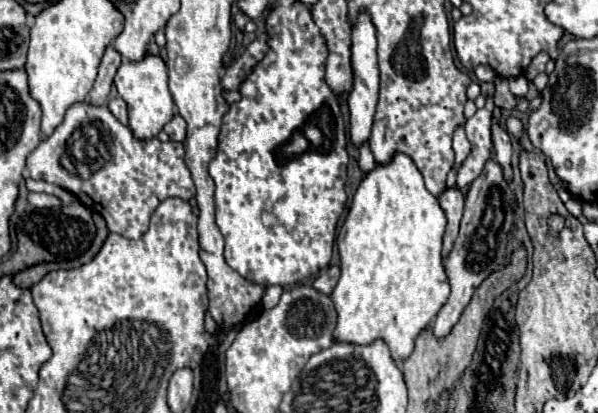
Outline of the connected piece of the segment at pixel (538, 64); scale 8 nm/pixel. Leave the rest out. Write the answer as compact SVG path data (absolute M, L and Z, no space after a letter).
M537 55L533 61L531 61L531 65L527 67L527 71L525 71L525 77L529 79L529 81L533 81L541 71L545 71L545 63L549 61L549 55Z

